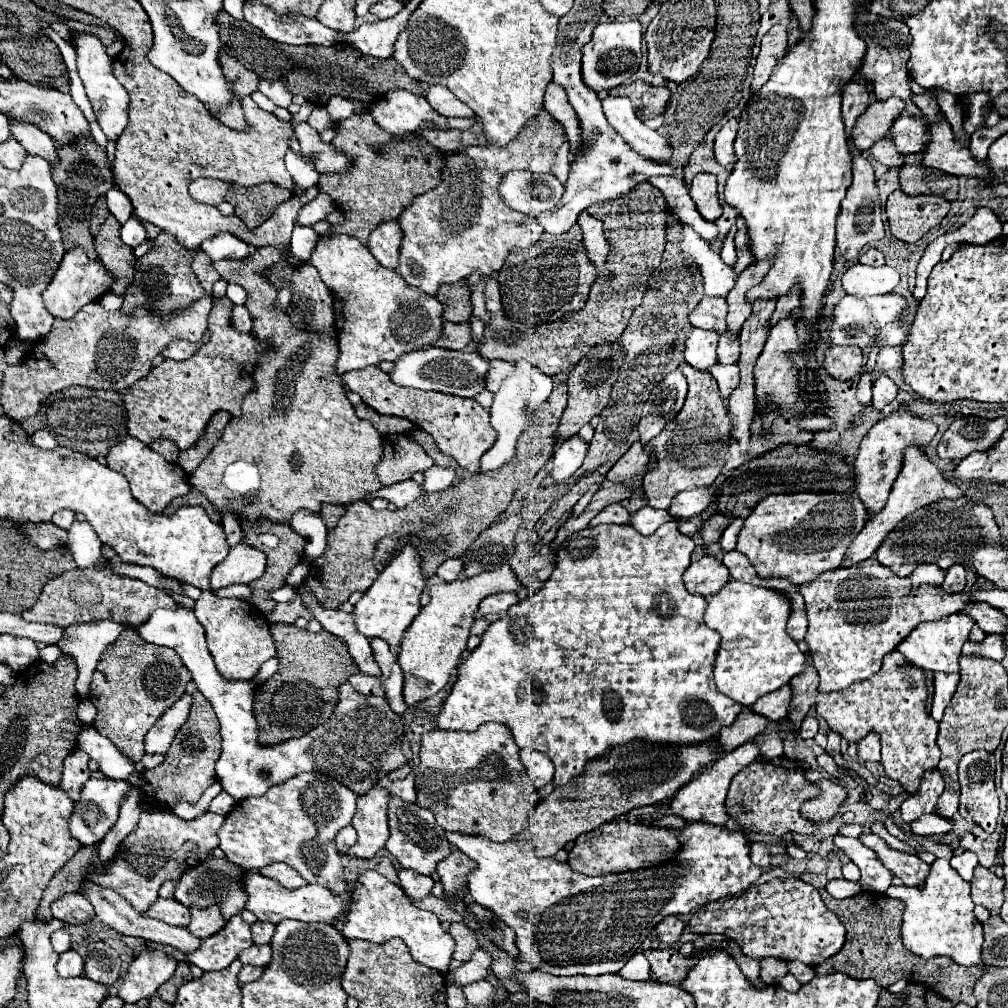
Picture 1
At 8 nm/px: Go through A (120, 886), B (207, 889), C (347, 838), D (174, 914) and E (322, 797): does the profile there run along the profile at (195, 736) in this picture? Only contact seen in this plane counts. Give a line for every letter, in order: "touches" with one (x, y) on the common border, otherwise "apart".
A: touches (159, 807)
B: apart
C: apart
D: apart
E: apart

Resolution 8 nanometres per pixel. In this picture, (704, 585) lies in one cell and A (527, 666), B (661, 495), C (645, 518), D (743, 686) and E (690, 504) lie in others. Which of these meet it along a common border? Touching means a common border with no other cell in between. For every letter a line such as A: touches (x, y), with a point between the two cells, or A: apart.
A: touches (685, 585)
B: apart
C: apart
D: touches (720, 588)
E: apart

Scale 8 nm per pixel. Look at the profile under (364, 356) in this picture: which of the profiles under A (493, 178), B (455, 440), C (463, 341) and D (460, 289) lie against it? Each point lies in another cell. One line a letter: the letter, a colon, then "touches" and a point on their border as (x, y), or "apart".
A: touches (413, 285)
B: touches (358, 369)
C: touches (439, 333)
D: touches (442, 308)

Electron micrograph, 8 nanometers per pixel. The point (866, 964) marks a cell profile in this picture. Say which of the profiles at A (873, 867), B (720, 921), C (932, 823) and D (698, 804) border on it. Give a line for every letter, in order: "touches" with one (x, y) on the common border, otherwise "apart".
A: touches (875, 890)
B: touches (840, 921)
C: apart
D: apart

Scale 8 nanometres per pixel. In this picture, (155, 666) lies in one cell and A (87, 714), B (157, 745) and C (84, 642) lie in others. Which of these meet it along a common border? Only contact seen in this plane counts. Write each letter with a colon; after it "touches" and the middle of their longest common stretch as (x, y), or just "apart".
A: touches (95, 709)
B: touches (158, 719)
C: touches (98, 660)

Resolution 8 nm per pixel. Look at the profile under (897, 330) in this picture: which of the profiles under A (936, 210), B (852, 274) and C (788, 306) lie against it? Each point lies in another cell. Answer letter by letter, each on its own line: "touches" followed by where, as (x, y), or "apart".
A: apart
B: touches (868, 296)
C: apart

